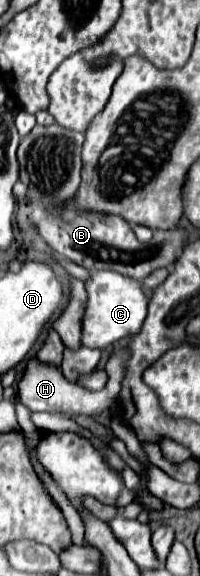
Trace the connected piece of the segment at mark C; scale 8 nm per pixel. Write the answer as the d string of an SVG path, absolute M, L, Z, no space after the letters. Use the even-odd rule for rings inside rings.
M96 270L86 280L86 310L82 318L82 334L80 344L88 348L106 348L120 338L134 336L140 332L142 322L146 318L148 298L142 290L142 284L134 278L120 276L118 272L110 270Z

